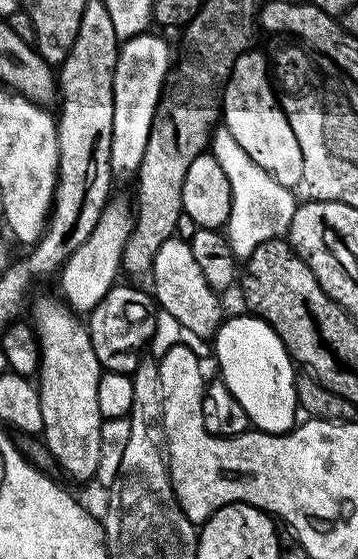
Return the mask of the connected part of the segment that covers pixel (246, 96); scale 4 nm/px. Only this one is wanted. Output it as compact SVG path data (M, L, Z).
M244 51L240 55L235 62L234 75L229 80L231 93L223 104L222 123L227 132L237 138L237 146L241 146L241 150L245 150L245 154L249 154L249 158L253 158L257 166L261 166L273 179L281 182L281 186L294 189L303 183L301 146L297 146L288 113L281 107L269 83L268 68L268 61L266 64L259 52Z

